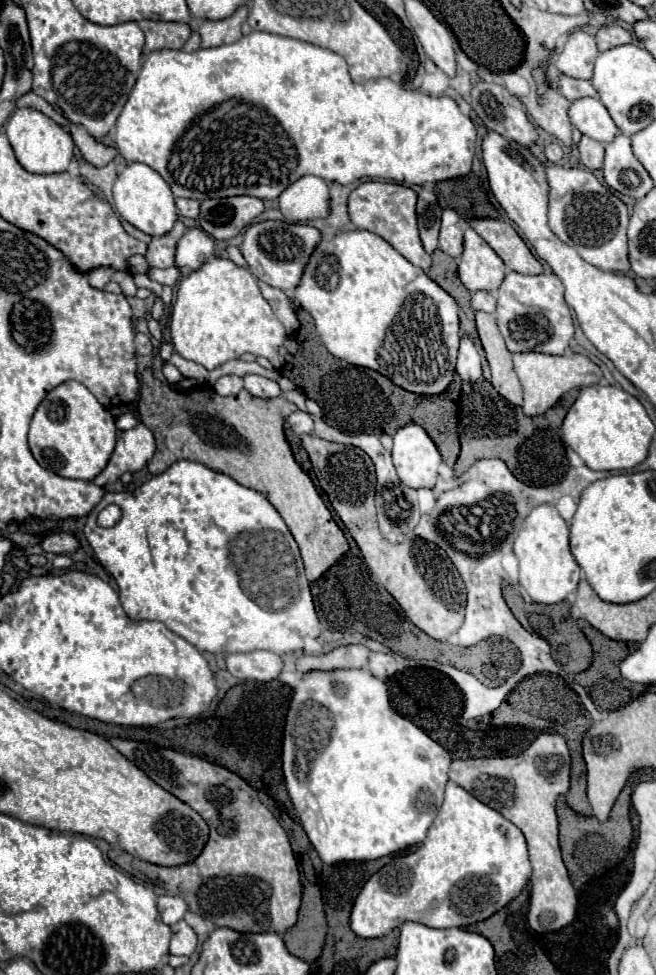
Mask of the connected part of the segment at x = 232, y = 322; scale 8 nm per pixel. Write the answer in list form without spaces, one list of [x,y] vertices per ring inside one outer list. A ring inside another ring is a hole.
[[[212,257],[202,269],[180,281],[170,313],[170,337],[176,353],[206,369],[220,367],[242,353],[262,355],[276,369],[284,365],[284,357],[278,353],[286,339],[284,325],[262,297],[254,275],[230,259]]]

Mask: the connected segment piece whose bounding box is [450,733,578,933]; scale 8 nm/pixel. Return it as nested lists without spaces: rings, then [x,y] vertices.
[[[542,733],[518,757],[456,759],[450,767],[450,781],[464,787],[484,805],[496,809],[524,833],[534,869],[530,879],[528,911],[528,925],[532,931],[550,933],[572,923],[576,917],[578,897],[560,855],[556,817],[556,799],[558,795],[566,795],[570,787],[570,755],[564,737],[558,733]]]

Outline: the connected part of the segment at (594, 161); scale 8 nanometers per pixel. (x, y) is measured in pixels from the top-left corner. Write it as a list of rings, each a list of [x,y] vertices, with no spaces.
[[[582,135],[580,143],[578,143],[578,151],[580,151],[580,161],[588,167],[588,169],[600,169],[602,161],[604,161],[604,143],[594,141],[586,135]]]

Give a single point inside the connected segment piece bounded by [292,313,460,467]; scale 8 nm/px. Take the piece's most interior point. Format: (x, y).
(355, 400)

